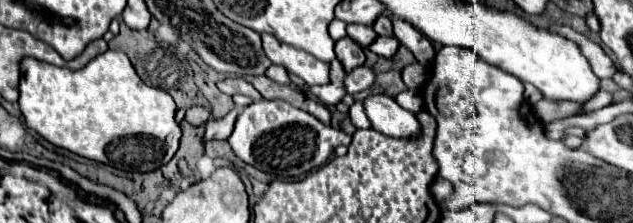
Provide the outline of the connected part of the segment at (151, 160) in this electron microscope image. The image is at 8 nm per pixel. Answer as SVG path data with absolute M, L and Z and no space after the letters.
M105 51L101 55L97 55L95 59L91 59L83 69L79 71L71 71L71 69L63 69L63 67L55 67L55 65L49 65L49 63L37 63L35 59L23 59L23 65L21 65L21 83L19 83L19 107L21 107L21 113L25 117L25 123L27 127L31 127L33 131L37 131L43 139L47 139L51 145L55 147L63 147L75 155L81 155L81 157L87 157L91 161L97 161L97 163L105 163L105 165L111 165L115 169L121 169L121 171L127 171L127 173L149 173L149 171L157 171L159 167L167 165L173 155L177 153L179 149L179 141L181 141L181 127L179 123L175 121L175 101L169 93L161 91L161 89L155 89L155 87L149 87L145 83L141 83L141 79L137 77L133 65L129 63L129 59L121 53L121 51Z

